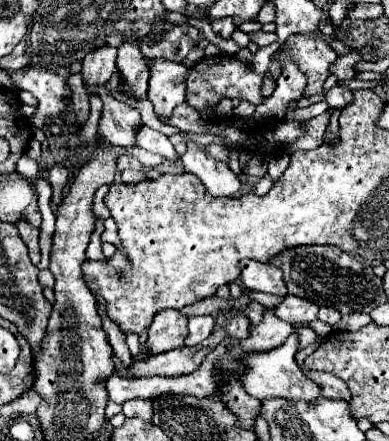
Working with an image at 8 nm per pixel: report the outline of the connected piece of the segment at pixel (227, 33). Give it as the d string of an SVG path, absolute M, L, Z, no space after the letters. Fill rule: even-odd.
M221 18L221 20L211 22L211 28L213 28L217 34L221 34L223 38L231 38L231 34L233 34L233 30L235 30L235 22L233 22L233 20L227 20L227 18Z

